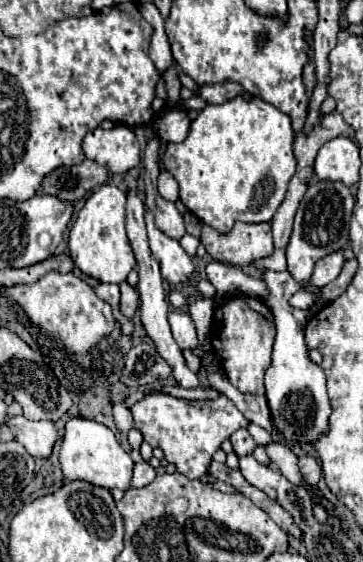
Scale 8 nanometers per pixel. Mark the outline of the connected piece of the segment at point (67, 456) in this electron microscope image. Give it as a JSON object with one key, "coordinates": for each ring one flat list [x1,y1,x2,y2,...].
{"coordinates":[[78,416,70,418,64,424,64,438,60,444,58,458,60,458,60,468,66,480,80,478,96,486,104,486,108,490,112,488,128,490,130,488,134,462,128,456,128,452,118,444,114,432,96,420,78,418]]}

